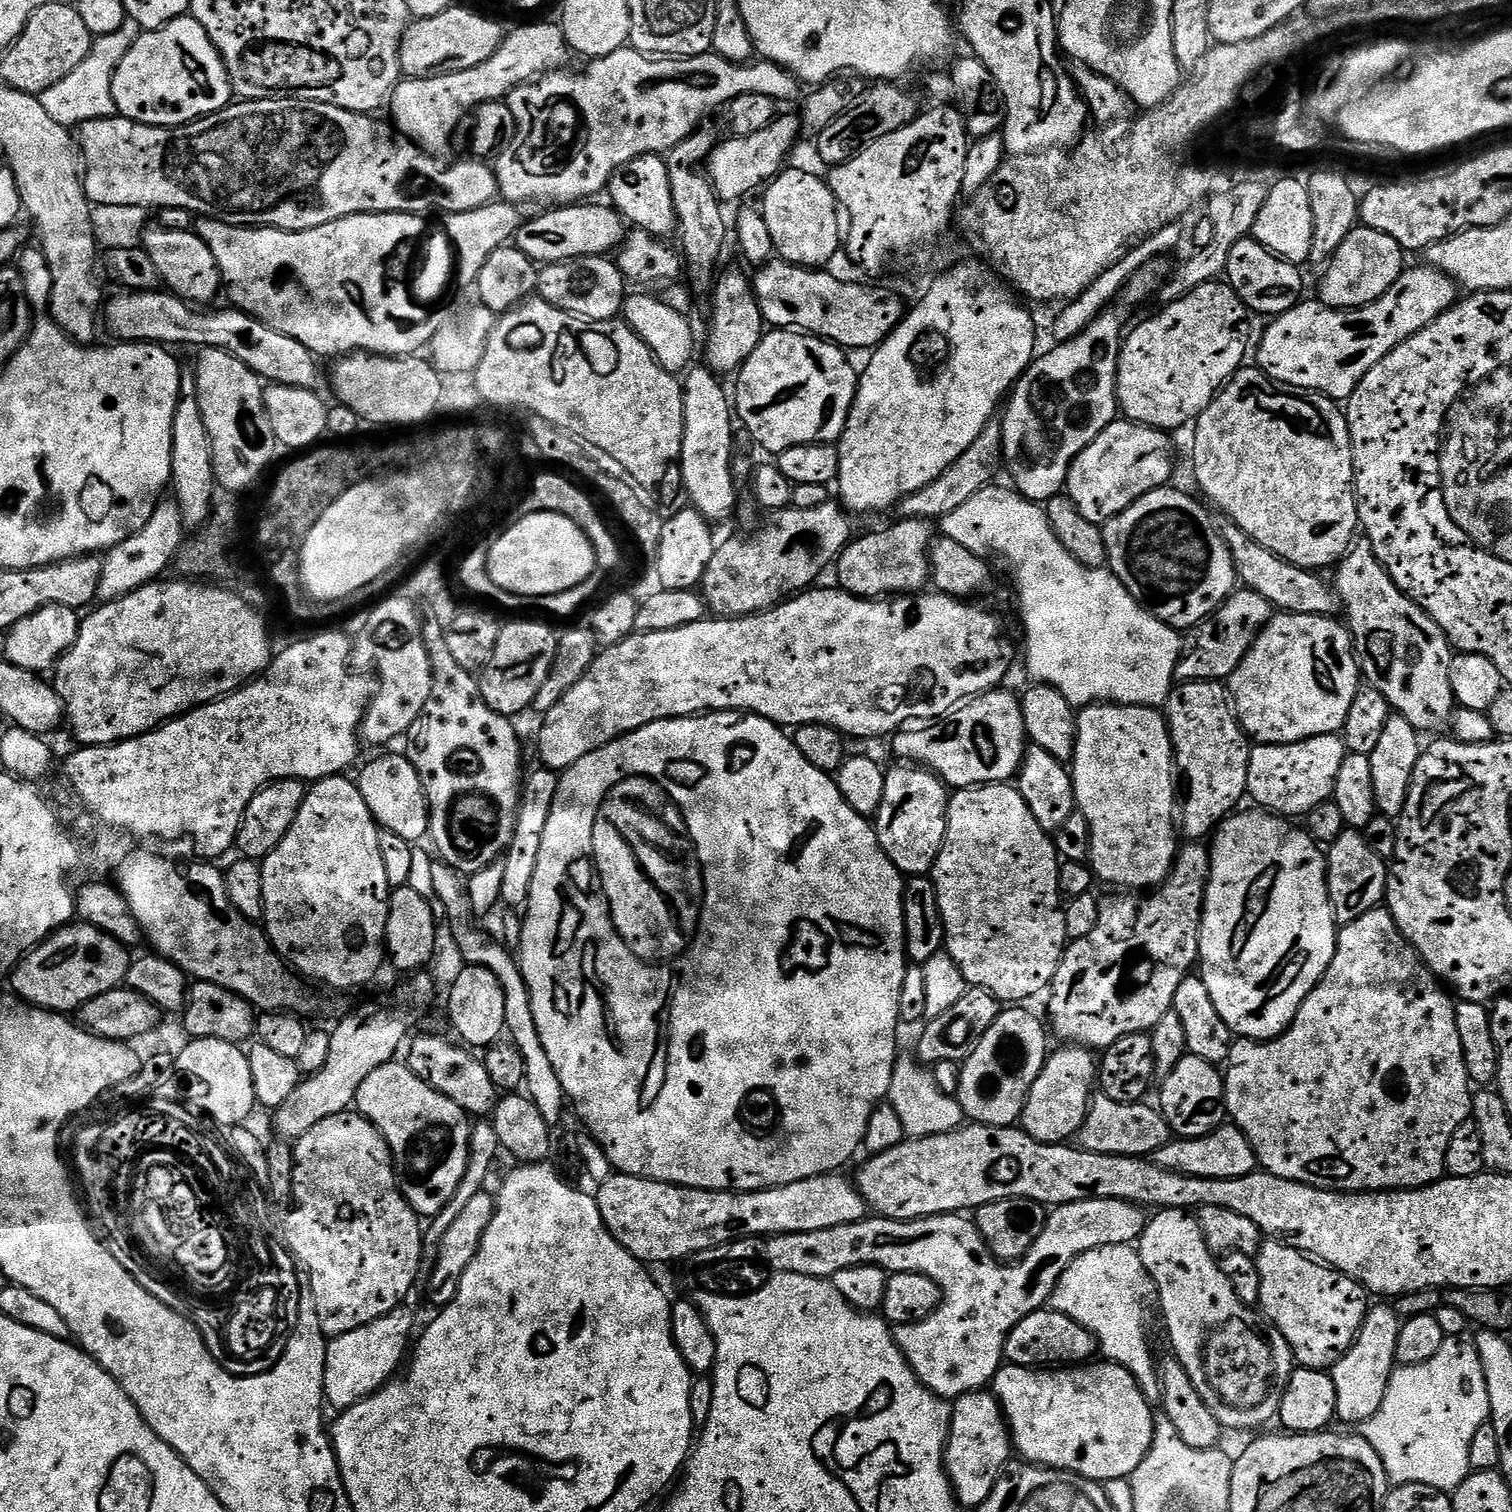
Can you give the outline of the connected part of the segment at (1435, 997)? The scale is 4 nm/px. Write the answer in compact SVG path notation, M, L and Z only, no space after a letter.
M1384 906L1362 914L1362 918L1339 929L1334 958L1316 989L1302 1002L1298 1014L1292 1019L1292 1025L1282 1035L1267 1042L1237 1039L1228 1055L1223 1078L1227 1115L1231 1123L1246 1134L1250 1146L1256 1152L1257 1165L1278 1178L1327 1192L1390 1192L1435 1184L1445 1175L1446 1146L1450 1146L1454 1130L1458 1130L1458 1126L1462 1126L1462 1122L1466 1122L1472 1114L1474 1092L1470 1087L1462 1054L1462 1042L1458 1038L1456 1004L1445 985L1428 969L1415 948L1401 934L1392 913Z

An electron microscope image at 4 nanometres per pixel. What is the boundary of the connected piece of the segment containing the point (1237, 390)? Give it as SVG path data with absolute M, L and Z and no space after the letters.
M1241 367L1194 422L1196 433L1192 436L1192 468L1196 471L1196 480L1200 483L1201 490L1225 512L1223 515L1233 520L1243 532L1250 534L1254 542L1266 546L1266 550L1278 554L1286 562L1296 564L1300 568L1331 569L1339 565L1357 539L1360 522L1360 515L1356 509L1356 471L1352 465L1352 439L1345 409L1337 401L1329 396L1323 396L1320 392L1311 392L1309 388L1292 388L1289 384L1278 384L1265 372L1260 371L1259 367L1248 367Z

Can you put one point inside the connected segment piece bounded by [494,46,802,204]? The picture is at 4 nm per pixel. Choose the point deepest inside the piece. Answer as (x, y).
(573, 130)

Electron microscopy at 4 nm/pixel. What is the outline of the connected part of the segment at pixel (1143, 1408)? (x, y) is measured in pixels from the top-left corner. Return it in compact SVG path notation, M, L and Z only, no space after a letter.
M1111 1362L1089 1363L1087 1366L1060 1366L1055 1370L1041 1370L1038 1368L1023 1368L1017 1364L1005 1363L996 1371L996 1378L992 1381L990 1388L997 1400L1000 1408L1004 1411L1004 1418L1008 1421L1008 1430L1012 1433L1012 1442L1017 1453L1021 1452L1023 1459L1027 1463L1037 1465L1042 1468L1057 1468L1059 1472L1075 1472L1077 1476L1085 1476L1088 1480L1105 1482L1112 1479L1129 1479L1134 1470L1148 1456L1148 1451L1154 1438L1156 1429L1156 1416L1154 1415L1153 1405L1146 1402L1144 1392L1134 1379L1121 1364Z

